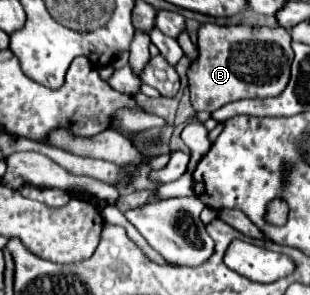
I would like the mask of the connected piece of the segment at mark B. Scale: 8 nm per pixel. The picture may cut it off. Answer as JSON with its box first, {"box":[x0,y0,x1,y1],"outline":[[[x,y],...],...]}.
{"box":[188,23,294,111],"outline":[[[206,23],[198,31],[200,57],[188,69],[190,101],[196,111],[216,111],[230,101],[244,97],[276,97],[284,91],[294,59],[290,33],[282,27],[214,25]]]}

